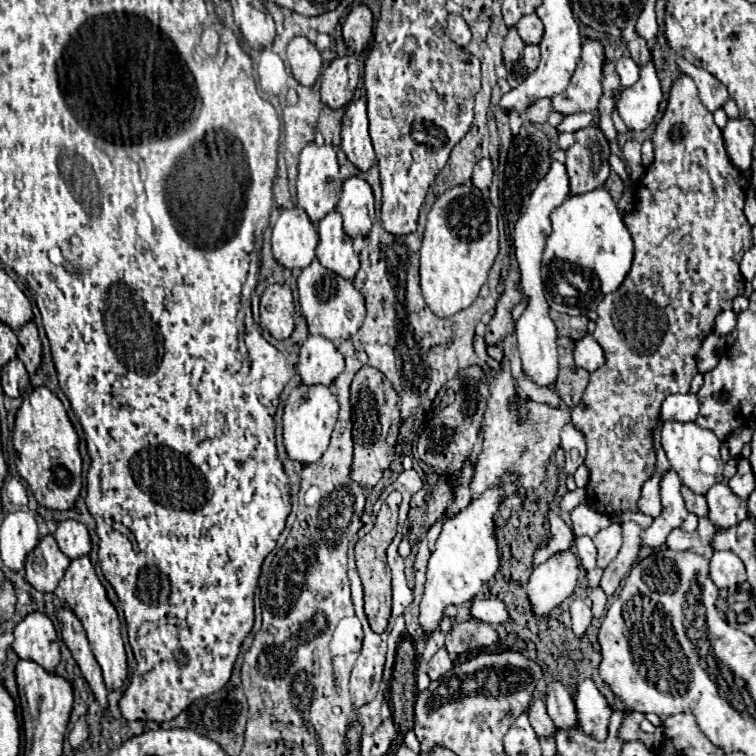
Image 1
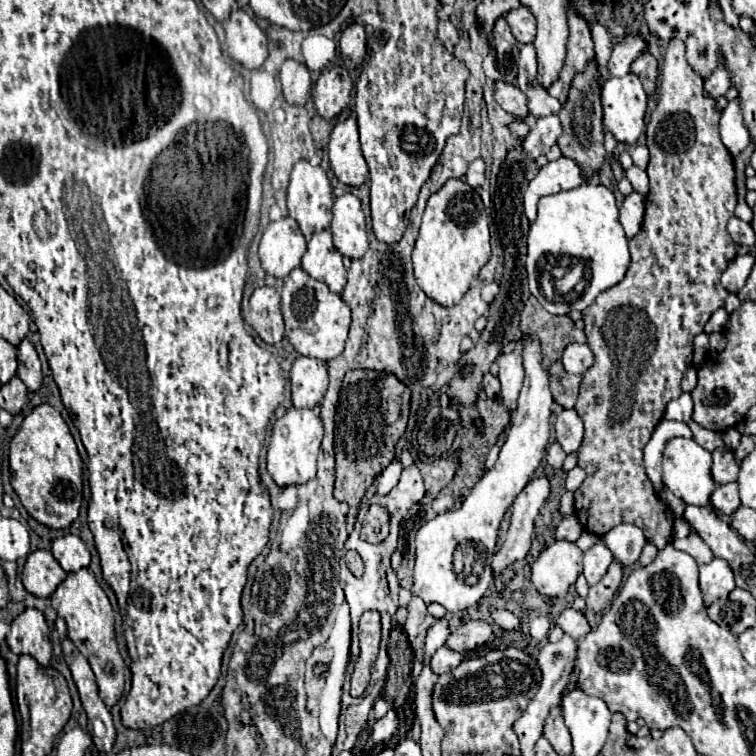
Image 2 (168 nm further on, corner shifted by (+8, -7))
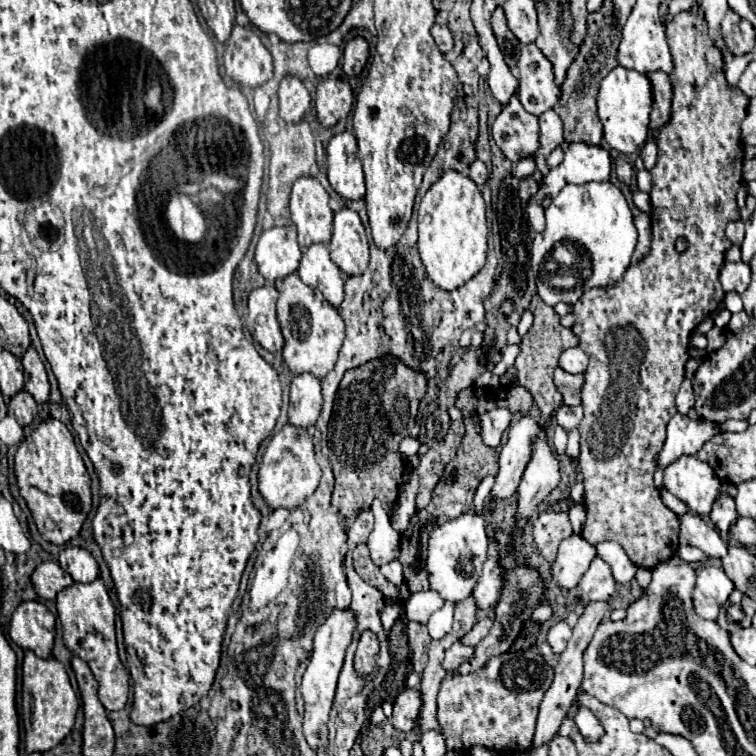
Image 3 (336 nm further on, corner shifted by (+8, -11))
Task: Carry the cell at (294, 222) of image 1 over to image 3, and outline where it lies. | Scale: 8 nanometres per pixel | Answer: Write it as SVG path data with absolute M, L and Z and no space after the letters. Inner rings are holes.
M274 226L264 230L256 244L258 272L268 280L276 282L298 270L300 248L294 226Z

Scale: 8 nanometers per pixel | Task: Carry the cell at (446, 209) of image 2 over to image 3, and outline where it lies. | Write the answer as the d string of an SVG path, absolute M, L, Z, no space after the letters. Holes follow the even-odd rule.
M444 172L428 188L418 208L418 252L430 280L450 292L466 284L486 262L488 233L486 206L478 186L460 172Z

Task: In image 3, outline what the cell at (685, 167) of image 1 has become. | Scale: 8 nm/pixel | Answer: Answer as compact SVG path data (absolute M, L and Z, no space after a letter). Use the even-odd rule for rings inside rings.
M694 4L690 10L678 12L674 16L674 20L670 24L666 24L666 38L668 38L668 46L674 58L674 70L670 74L670 82L674 88L674 98L672 98L672 118L670 122L658 130L656 136L656 144L660 148L660 158L658 164L650 170L652 172L652 190L650 190L650 204L652 204L652 250L648 256L644 256L638 264L628 266L628 270L624 272L620 284L614 284L612 288L592 288L588 292L584 292L584 296L580 298L580 302L576 302L574 308L574 326L572 332L578 338L578 346L588 354L590 364L584 372L586 382L582 386L582 408L584 408L584 418L578 426L580 430L580 456L578 456L578 468L582 472L584 478L584 490L586 490L586 524L582 528L582 536L592 544L600 544L604 540L614 540L618 542L624 552L628 554L628 558L638 566L638 568L654 568L656 564L670 560L676 552L678 552L678 516L664 506L664 502L660 500L660 492L654 486L654 478L652 474L656 472L656 452L660 452L660 448L664 446L664 436L666 436L666 424L668 420L676 414L676 404L674 398L678 394L678 388L684 380L684 364L688 360L688 338L692 334L692 330L718 306L718 302L722 300L724 292L722 292L722 284L718 280L718 272L724 264L724 252L732 246L732 242L724 236L726 224L732 218L740 218L738 214L738 206L736 206L736 192L742 186L742 162L744 162L744 150L742 150L742 136L740 136L740 122L746 116L746 108L750 98L744 96L744 92L740 92L738 86L730 86L726 82L724 76L724 60L722 60L722 52L720 48L716 48L716 44L712 44L712 38L708 36L708 26L702 14L700 4ZM684 236L688 240L688 250L678 254L676 252L676 238Z

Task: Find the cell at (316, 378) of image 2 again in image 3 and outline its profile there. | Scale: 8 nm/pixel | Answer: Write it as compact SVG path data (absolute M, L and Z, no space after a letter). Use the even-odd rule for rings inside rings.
M308 372L294 376L290 388L288 422L298 428L308 428L316 424L322 408L322 388L320 380Z

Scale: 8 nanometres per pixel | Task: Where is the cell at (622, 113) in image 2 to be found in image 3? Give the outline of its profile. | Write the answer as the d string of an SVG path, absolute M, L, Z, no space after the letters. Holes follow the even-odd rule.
M618 66L600 82L598 116L604 126L604 140L608 142L610 148L622 154L638 152L648 136L650 110L652 110L652 84L646 74Z

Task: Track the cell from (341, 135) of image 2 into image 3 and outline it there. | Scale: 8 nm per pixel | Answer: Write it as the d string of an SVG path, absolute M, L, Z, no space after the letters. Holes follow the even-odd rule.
M348 130L336 134L328 144L326 156L330 186L346 200L364 198L364 172L354 134Z

